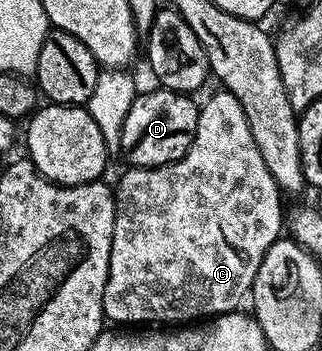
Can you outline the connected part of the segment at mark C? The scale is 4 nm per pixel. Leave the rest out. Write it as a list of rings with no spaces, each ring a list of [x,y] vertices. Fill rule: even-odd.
[[[224,88],[218,89],[218,94],[213,94],[204,103],[199,106],[199,124],[195,128],[195,140],[191,144],[191,148],[187,148],[187,152],[178,162],[172,162],[166,166],[150,166],[148,168],[129,168],[126,174],[122,176],[121,183],[116,183],[115,197],[117,199],[117,211],[115,212],[115,228],[111,236],[111,260],[109,261],[109,275],[107,276],[107,284],[103,292],[103,308],[105,309],[105,317],[110,323],[112,322],[130,322],[130,327],[137,328],[140,322],[169,322],[165,324],[193,324],[198,320],[209,320],[219,314],[227,314],[238,309],[237,306],[241,301],[246,301],[247,295],[252,291],[253,281],[259,272],[259,264],[263,264],[263,256],[267,252],[267,248],[271,248],[271,244],[276,242],[283,234],[283,210],[281,214],[281,198],[283,199],[282,190],[277,187],[277,181],[271,176],[271,172],[267,168],[267,164],[263,160],[263,156],[259,152],[259,148],[255,144],[255,136],[251,136],[251,128],[247,116],[243,112],[243,104],[239,104],[239,100],[235,100],[235,96],[230,90]]]

